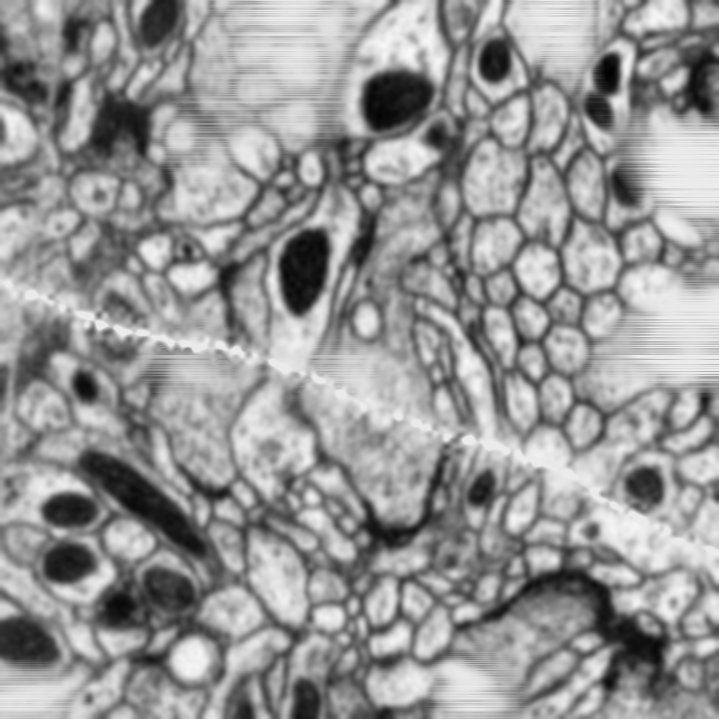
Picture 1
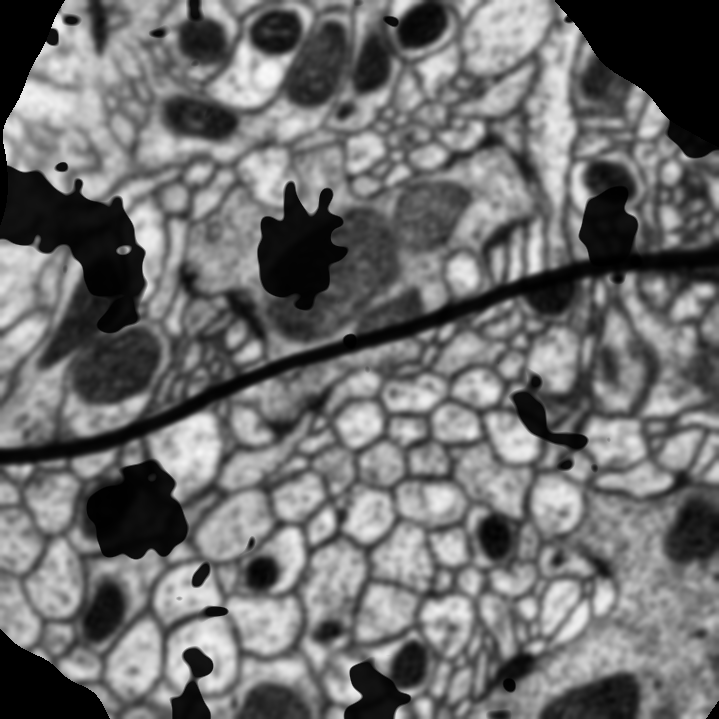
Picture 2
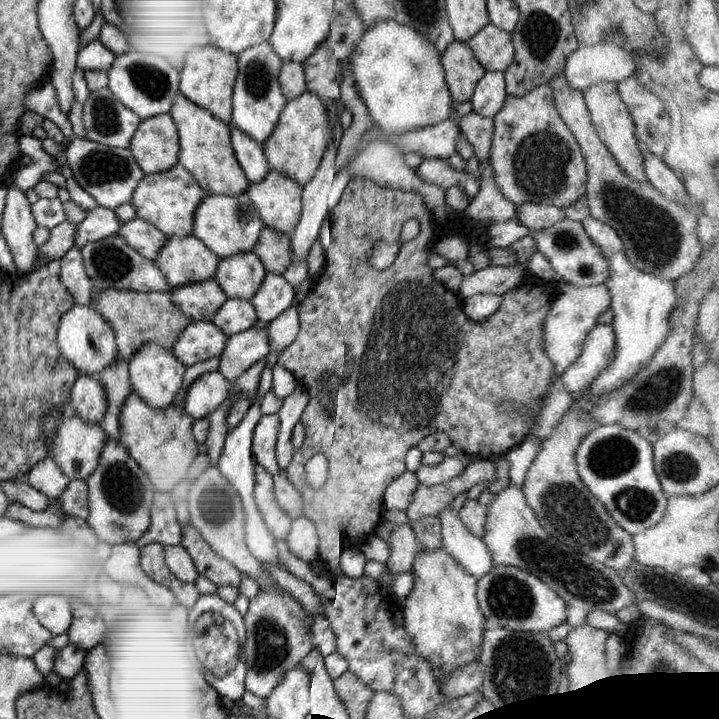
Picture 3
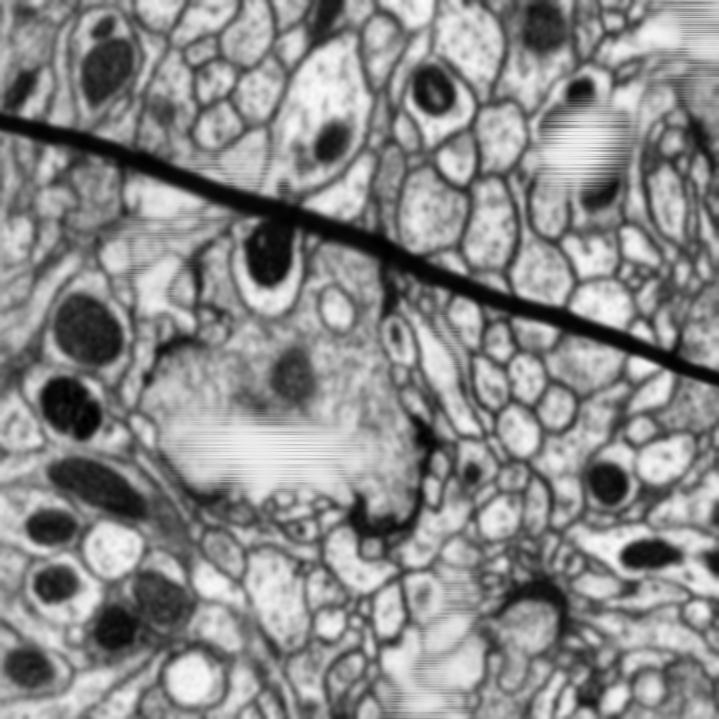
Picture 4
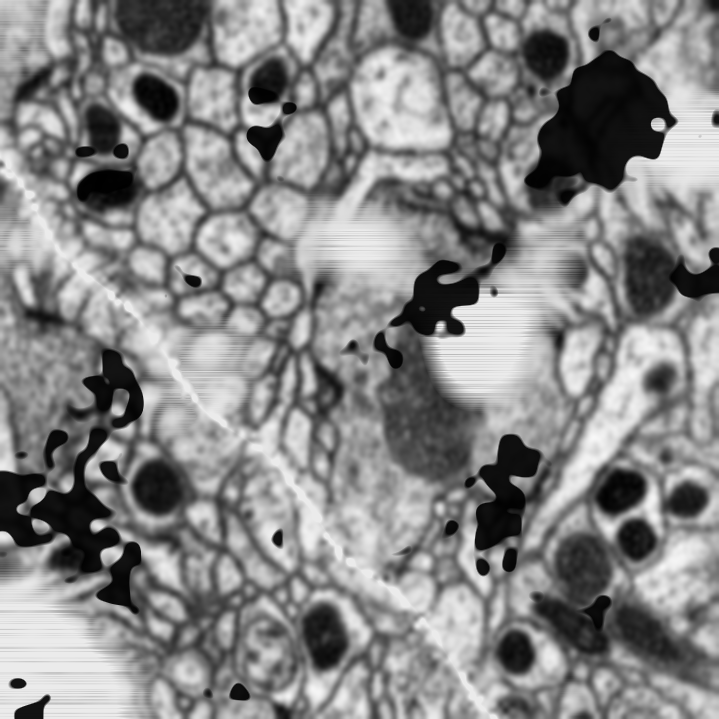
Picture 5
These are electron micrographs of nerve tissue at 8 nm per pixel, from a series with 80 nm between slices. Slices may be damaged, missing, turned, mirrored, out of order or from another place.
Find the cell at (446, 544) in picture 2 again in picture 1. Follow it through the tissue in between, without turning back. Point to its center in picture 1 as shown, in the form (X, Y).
(600, 314)

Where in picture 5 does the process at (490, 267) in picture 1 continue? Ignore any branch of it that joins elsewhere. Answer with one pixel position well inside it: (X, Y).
(280, 211)

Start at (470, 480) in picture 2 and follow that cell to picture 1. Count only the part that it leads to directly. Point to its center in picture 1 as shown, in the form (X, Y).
(608, 384)

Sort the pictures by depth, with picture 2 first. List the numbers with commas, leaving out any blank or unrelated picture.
2, 3, 5, 4, 1

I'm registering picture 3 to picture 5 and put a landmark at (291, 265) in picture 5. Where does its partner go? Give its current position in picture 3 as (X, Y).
(281, 267)

